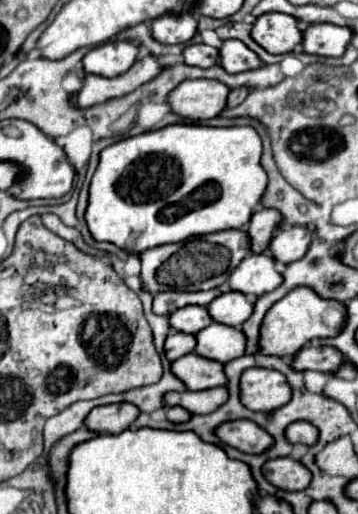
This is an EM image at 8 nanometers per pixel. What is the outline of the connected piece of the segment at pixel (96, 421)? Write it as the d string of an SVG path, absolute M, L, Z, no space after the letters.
M116 403L116 405L104 405L90 411L86 417L86 427L96 433L122 433L126 431L136 417L140 415L140 409L132 403Z

